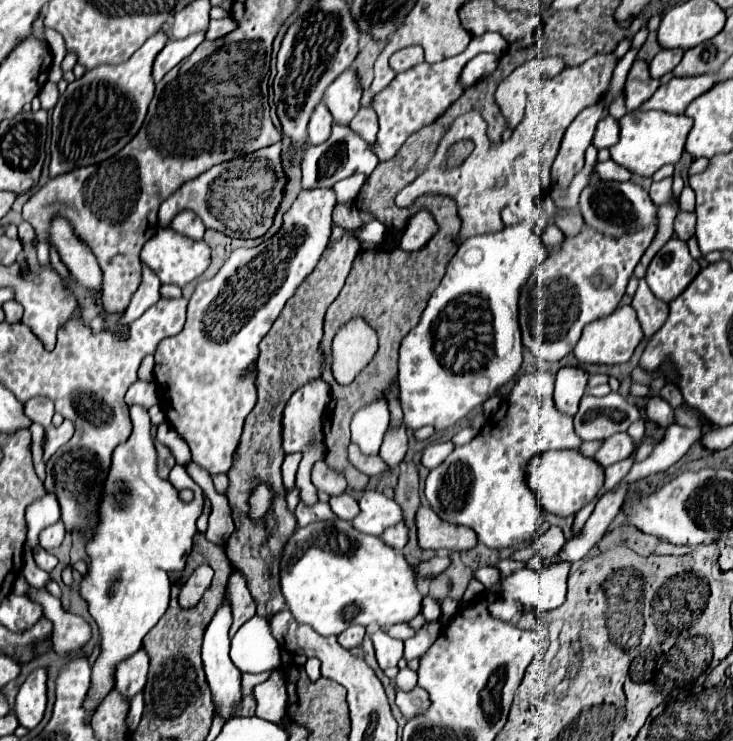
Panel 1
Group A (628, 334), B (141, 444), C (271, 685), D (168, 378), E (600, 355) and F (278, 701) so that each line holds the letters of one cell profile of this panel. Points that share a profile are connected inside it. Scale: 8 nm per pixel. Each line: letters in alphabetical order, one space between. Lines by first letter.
A E
B
C F
D

